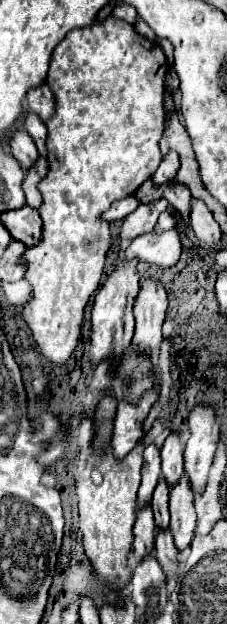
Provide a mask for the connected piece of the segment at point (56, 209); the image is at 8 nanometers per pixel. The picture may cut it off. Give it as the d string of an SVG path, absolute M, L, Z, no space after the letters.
M114 16L102 22L94 20L82 30L72 30L54 50L46 84L54 94L56 110L46 122L48 174L38 184L42 194L42 238L40 244L26 248L20 256L20 264L26 266L24 278L32 286L32 298L24 304L22 318L38 350L52 364L64 366L72 358L82 332L84 308L100 284L104 258L112 242L110 222L102 214L114 200L134 194L162 160L158 142L164 132L164 76L166 58L160 44L140 36L132 24Z

